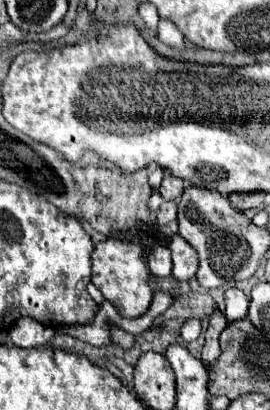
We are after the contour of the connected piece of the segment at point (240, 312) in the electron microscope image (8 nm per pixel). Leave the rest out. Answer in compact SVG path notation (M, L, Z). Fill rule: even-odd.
M238 288L226 290L226 310L224 312L226 312L226 318L230 322L246 316L246 312L248 312L248 300L242 294L242 290L238 290Z

